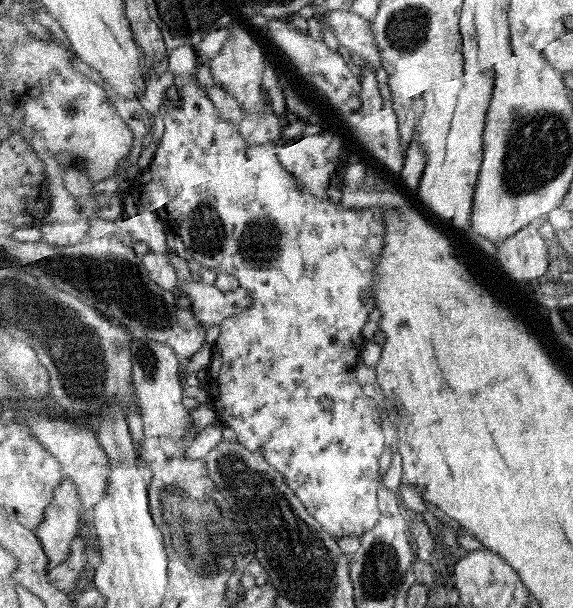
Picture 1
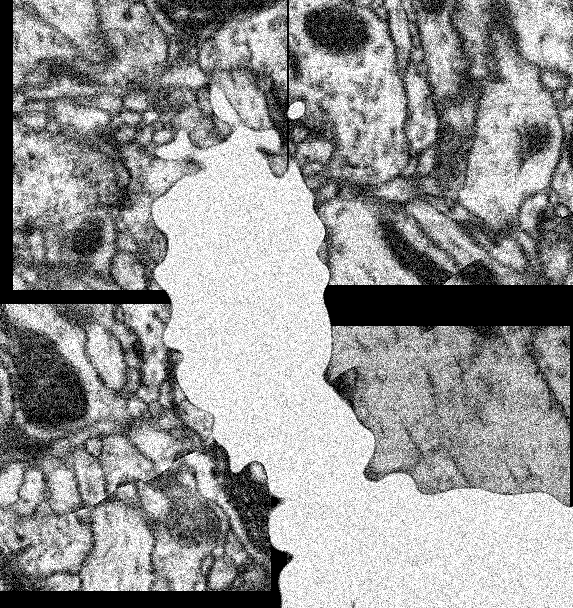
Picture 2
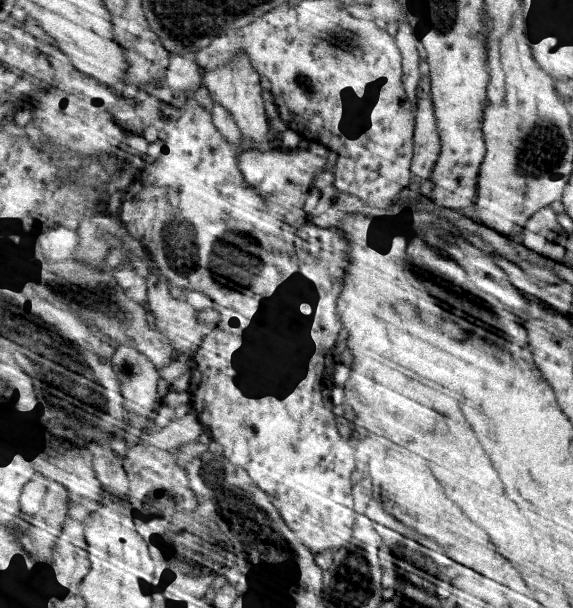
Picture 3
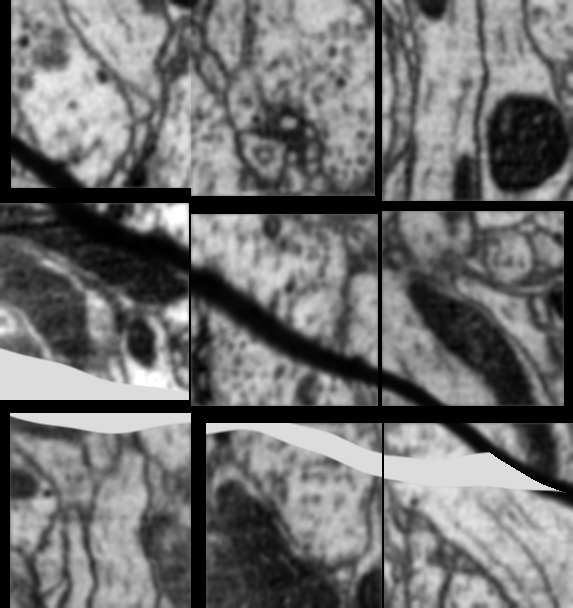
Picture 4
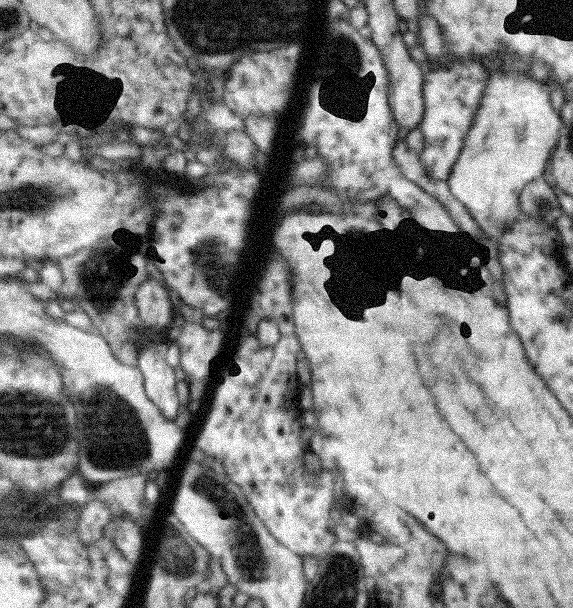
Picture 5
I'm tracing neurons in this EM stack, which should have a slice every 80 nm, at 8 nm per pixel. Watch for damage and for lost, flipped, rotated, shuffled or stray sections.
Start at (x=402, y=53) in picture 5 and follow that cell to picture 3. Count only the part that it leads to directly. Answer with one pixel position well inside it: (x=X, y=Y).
(x=428, y=145)

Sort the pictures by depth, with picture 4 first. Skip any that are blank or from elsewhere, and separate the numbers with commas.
4, 1, 3, 2, 5

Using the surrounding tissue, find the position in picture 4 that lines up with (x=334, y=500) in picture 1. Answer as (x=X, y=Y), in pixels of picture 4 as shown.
(x=330, y=528)

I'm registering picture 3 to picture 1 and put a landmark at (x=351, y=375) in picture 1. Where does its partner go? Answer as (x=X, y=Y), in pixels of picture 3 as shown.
(x=323, y=393)

